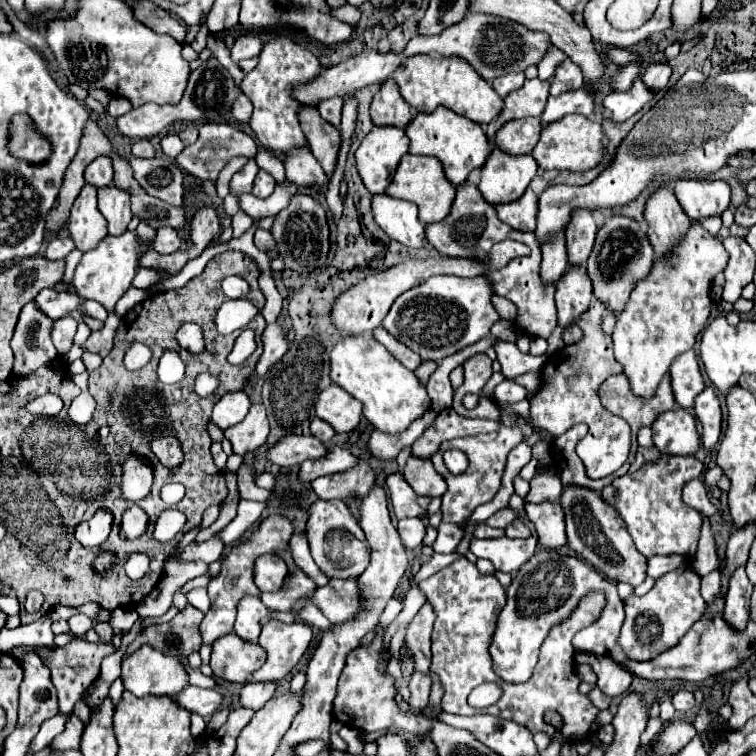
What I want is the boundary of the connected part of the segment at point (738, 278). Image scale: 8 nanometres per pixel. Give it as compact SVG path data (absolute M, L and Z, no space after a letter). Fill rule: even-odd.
M727 237L723 245L729 253L729 263L725 267L727 281L723 289L723 299L729 303L735 303L741 297L741 289L753 281L755 253L741 237Z

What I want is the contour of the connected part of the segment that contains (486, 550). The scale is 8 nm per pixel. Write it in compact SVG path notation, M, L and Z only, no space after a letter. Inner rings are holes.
M535 537L529 539L471 539L471 551L481 557L489 559L497 571L515 573L531 555L535 553Z

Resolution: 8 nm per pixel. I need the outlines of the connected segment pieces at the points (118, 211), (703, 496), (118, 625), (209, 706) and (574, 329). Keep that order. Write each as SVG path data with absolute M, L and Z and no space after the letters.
M113 183L99 189L99 211L109 223L109 235L121 235L127 231L131 221L129 209L129 193L125 189L115 187Z
M693 479L683 487L683 501L693 507L695 511L699 511L701 515L712 516L717 513L718 509L711 503L707 497L707 487L703 483L703 479Z
M117 607L111 611L111 619L109 619L109 625L115 629L115 631L129 631L131 625L139 619L135 607Z
M189 685L175 697L175 701L179 703L179 707L187 711L195 711L203 717L209 717L221 707L223 695L217 689L201 689L201 687Z
M573 323L569 329L565 329L563 331L563 341L565 341L565 345L575 345L575 343L579 343L579 339L583 339L583 331Z

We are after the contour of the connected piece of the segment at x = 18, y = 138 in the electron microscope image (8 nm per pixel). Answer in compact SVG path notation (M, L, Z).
M17 113L11 117L9 125L9 155L23 159L33 165L41 165L51 157L51 141L39 133L33 119L27 113Z

